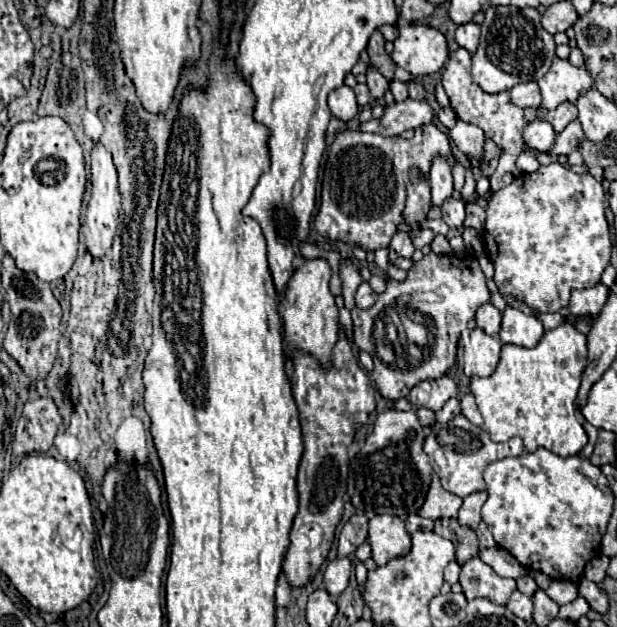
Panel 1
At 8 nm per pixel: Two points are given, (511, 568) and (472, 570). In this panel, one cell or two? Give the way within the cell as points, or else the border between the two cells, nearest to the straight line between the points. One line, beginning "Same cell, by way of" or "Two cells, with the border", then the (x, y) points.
Two cells, with the border (479, 557), (480, 560), (483, 560), (486, 564), (488, 564), (488, 566), (491, 566), (501, 577), (511, 578), (516, 581)

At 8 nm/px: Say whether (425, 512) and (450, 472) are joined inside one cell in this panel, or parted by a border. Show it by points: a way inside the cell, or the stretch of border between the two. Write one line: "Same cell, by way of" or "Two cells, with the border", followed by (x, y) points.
Two cells, with the border (434, 472), (438, 473), (440, 484), (444, 490), (456, 494), (456, 496), (460, 496), (463, 499)

